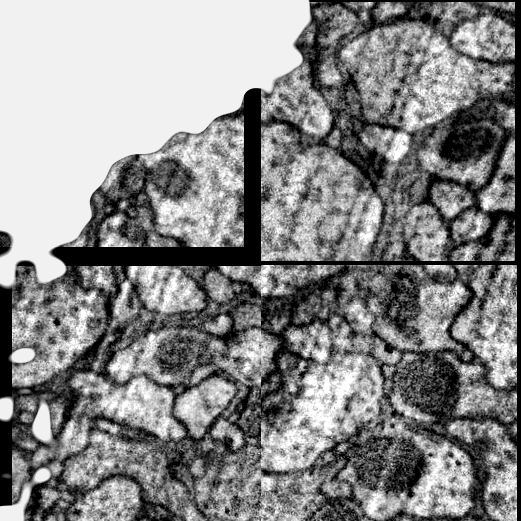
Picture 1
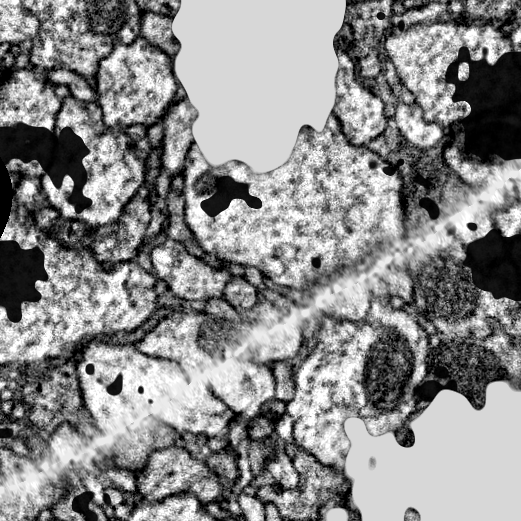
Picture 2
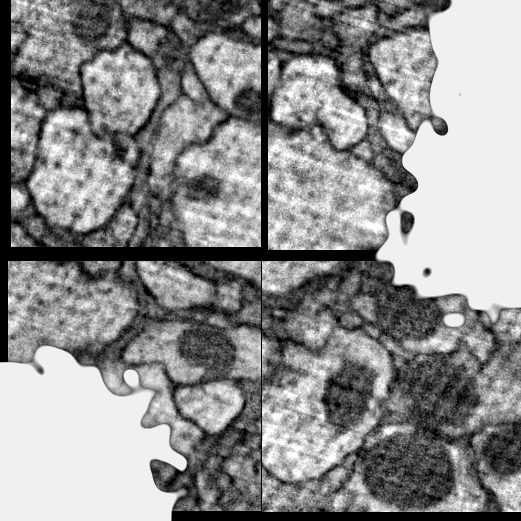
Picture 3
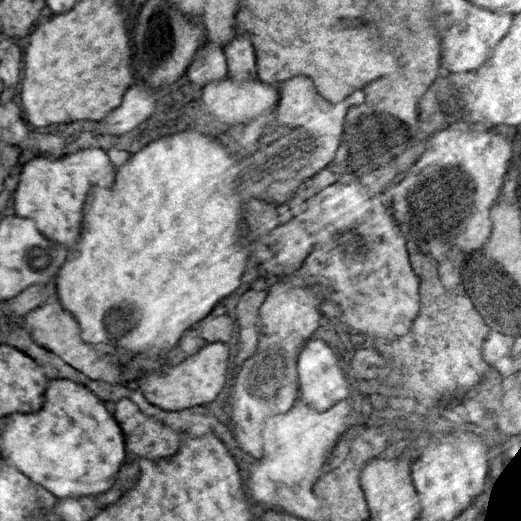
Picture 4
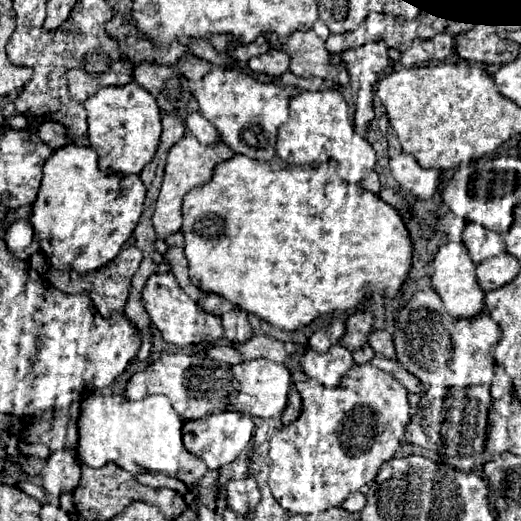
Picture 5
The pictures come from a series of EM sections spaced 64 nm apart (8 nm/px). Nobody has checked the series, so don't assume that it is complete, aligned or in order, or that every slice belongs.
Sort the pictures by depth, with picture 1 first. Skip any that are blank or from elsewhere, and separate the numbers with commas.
1, 4, 5, 3, 2

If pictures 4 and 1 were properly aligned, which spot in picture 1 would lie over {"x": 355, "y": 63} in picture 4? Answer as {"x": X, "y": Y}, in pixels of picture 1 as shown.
{"x": 495, "y": 342}

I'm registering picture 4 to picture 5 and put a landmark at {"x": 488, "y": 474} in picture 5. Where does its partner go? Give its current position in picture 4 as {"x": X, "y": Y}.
{"x": 433, "y": 130}

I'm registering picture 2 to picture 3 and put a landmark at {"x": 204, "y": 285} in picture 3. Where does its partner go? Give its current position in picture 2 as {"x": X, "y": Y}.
{"x": 220, "y": 277}

